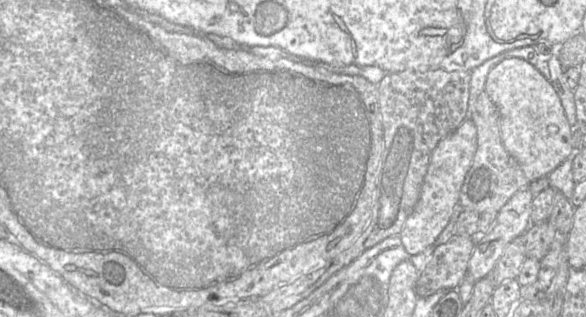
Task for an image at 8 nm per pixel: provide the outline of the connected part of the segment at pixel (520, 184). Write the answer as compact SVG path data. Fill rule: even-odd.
M485 91L477 98L471 120L476 127L477 149L461 187L459 202L464 209L478 214L499 211L516 192L529 188L530 181L503 146L499 113Z

